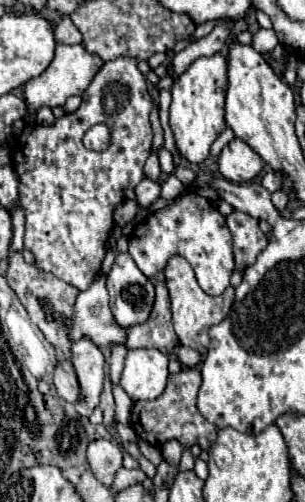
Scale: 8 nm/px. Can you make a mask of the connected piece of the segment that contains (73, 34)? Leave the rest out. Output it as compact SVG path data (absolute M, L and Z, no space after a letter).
M61 16L55 24L55 40L61 44L81 44L81 32L75 28L75 24L71 22L69 16Z

